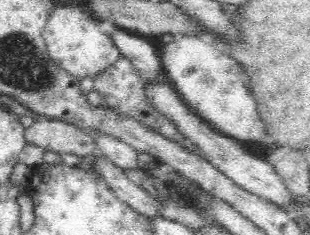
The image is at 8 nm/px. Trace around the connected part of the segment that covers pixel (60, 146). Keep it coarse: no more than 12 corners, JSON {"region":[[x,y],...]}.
{"region":[[37,119],[26,144],[81,158],[96,152],[86,130],[61,120]]}

